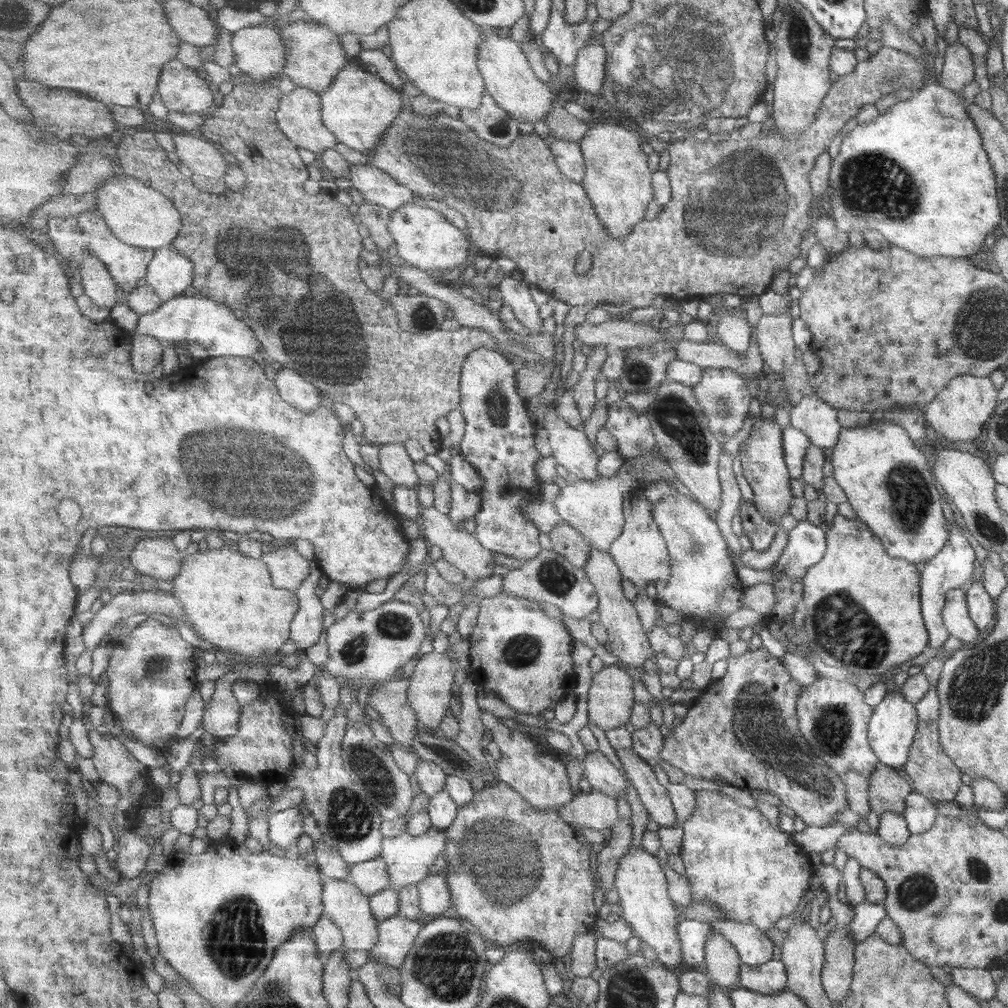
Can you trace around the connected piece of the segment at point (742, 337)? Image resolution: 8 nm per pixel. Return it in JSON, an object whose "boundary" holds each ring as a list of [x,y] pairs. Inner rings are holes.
{"boundary":[[[720,311],[710,320],[716,340],[734,353],[744,353],[749,344],[749,325],[743,314]]]}

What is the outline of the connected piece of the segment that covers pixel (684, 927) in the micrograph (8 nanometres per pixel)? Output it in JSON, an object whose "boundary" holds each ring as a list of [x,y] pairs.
{"boundary":[[[681,917],[678,933],[685,963],[696,969],[698,964],[704,963],[705,941],[708,940],[711,931],[711,926],[707,923]]]}

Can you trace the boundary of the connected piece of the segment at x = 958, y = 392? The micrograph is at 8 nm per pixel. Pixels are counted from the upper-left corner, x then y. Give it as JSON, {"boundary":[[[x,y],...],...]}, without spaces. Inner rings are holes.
{"boundary":[[[963,374],[950,378],[946,385],[923,408],[924,420],[937,434],[951,442],[970,440],[977,443],[981,426],[992,415],[998,403],[996,389],[988,377],[974,377]]]}

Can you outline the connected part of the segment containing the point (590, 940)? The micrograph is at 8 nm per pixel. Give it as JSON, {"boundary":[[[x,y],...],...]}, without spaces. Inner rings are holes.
{"boundary":[[[595,932],[577,934],[571,955],[571,971],[576,977],[590,977],[597,966],[596,944],[598,935]]]}

